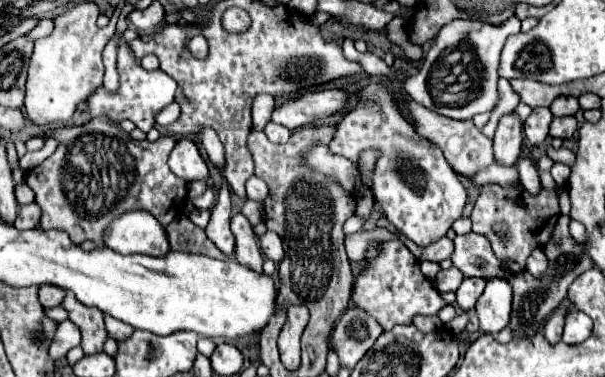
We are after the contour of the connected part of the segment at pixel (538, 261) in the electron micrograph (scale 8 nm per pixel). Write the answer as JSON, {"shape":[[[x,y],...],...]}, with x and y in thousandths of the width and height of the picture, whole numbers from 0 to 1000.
{"shape":[[[886,660],[876,671],[876,682],[869,692],[869,714],[883,729],[896,729],[902,719],[902,676],[896,660]]]}

